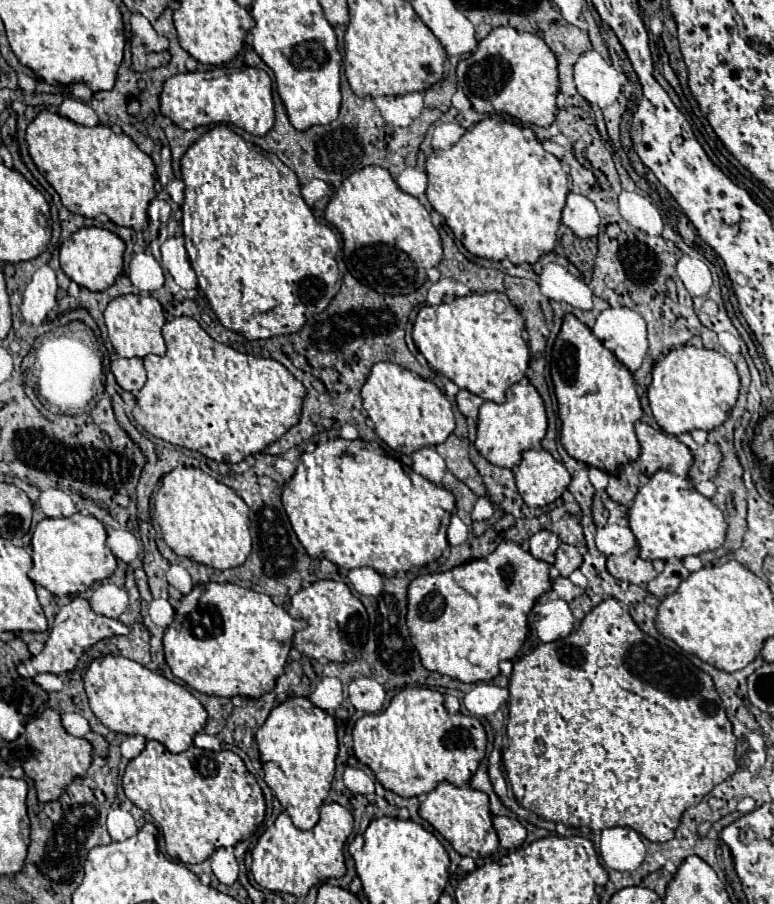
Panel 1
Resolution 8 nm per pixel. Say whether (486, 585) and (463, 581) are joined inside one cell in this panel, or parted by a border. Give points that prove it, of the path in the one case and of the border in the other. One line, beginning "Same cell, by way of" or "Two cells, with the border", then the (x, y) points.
Same cell, by way of (474, 584)

